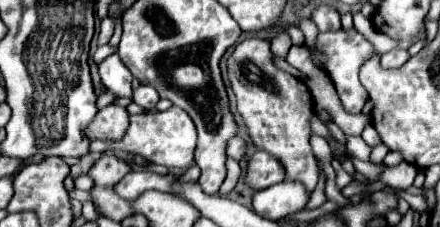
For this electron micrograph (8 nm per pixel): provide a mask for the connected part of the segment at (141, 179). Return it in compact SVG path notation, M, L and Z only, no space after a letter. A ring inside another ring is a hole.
M132 170L118 184L114 184L112 190L120 198L134 202L144 192L144 188L156 188L156 190L171 193L171 185L172 174L158 174L152 170Z

